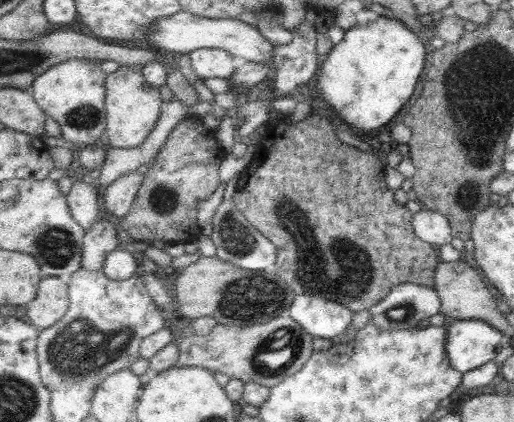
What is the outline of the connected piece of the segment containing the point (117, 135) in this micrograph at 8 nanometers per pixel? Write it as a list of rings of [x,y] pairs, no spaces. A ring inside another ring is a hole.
[[[122,65],[116,72],[110,73],[105,104],[108,111],[106,136],[110,144],[116,148],[132,149],[146,142],[160,120],[162,104],[160,90],[149,83],[141,71],[135,72],[132,67]]]

